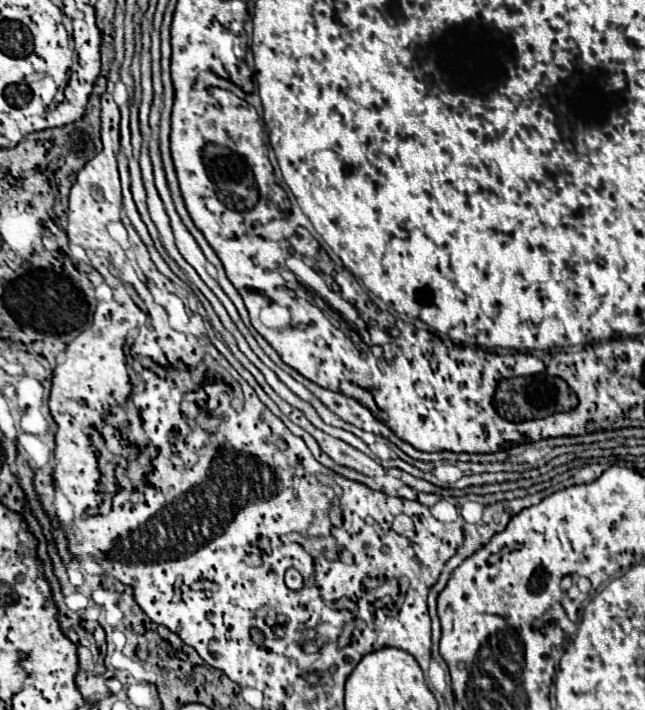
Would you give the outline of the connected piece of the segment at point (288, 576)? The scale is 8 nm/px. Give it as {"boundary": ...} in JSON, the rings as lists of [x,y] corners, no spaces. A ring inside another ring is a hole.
{"boundary":[[[289,569],[289,571],[285,573],[285,585],[287,585],[291,591],[299,591],[299,589],[301,589],[301,583],[303,583],[303,579],[301,579],[301,573],[299,573],[297,569]]]}

